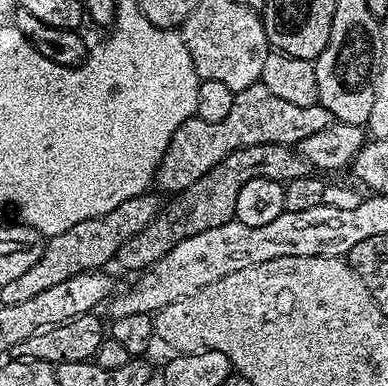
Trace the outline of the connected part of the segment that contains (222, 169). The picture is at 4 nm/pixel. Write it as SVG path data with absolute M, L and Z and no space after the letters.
M261 144L260 146L244 146L224 162L216 162L204 178L192 182L192 186L177 193L170 205L163 207L158 216L140 234L128 238L124 246L120 246L116 257L119 264L126 272L141 273L151 268L172 246L184 242L184 238L192 238L192 234L204 234L204 230L212 230L212 226L224 226L229 220L234 219L236 198L240 190L252 178L272 178L273 180L287 181L292 178L304 178L311 175L310 163L289 144Z

